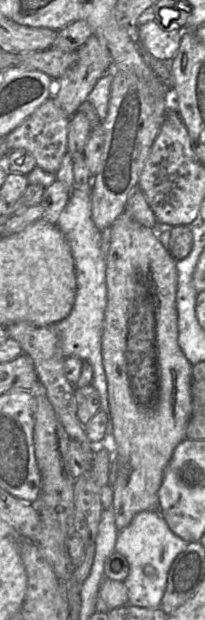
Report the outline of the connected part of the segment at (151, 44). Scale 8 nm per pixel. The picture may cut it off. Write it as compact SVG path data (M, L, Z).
M156 21L138 27L139 44L153 57L171 63L179 50L185 28L166 31Z

